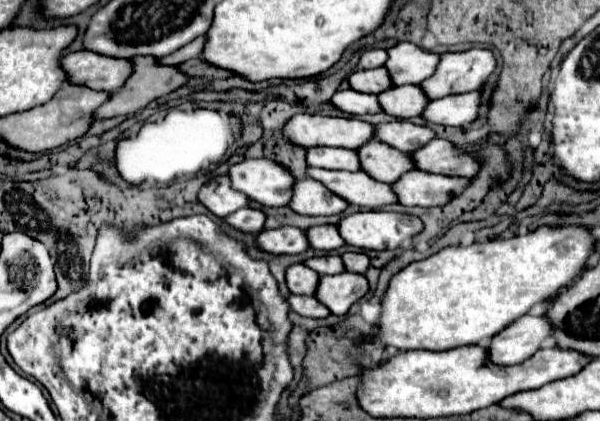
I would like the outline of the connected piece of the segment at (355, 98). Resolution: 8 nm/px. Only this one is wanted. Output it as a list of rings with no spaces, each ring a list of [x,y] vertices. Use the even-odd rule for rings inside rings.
[[[345,90],[345,92],[335,92],[329,102],[345,114],[359,116],[359,114],[377,114],[379,112],[379,102],[377,102],[375,94],[361,94],[355,90]]]

